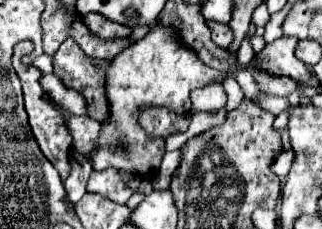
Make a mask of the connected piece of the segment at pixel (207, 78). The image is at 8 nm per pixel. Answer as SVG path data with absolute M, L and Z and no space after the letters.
M162 23L154 25L142 41L136 41L118 53L108 67L106 95L110 99L110 119L106 119L102 127L100 149L92 155L92 167L96 171L116 167L138 177L150 177L162 161L164 143L148 137L138 127L138 115L134 115L134 111L150 105L164 105L178 115L186 115L192 109L192 89L220 85L224 79L220 71L204 65L186 43L178 43L178 35L174 35L172 27L162 27Z

